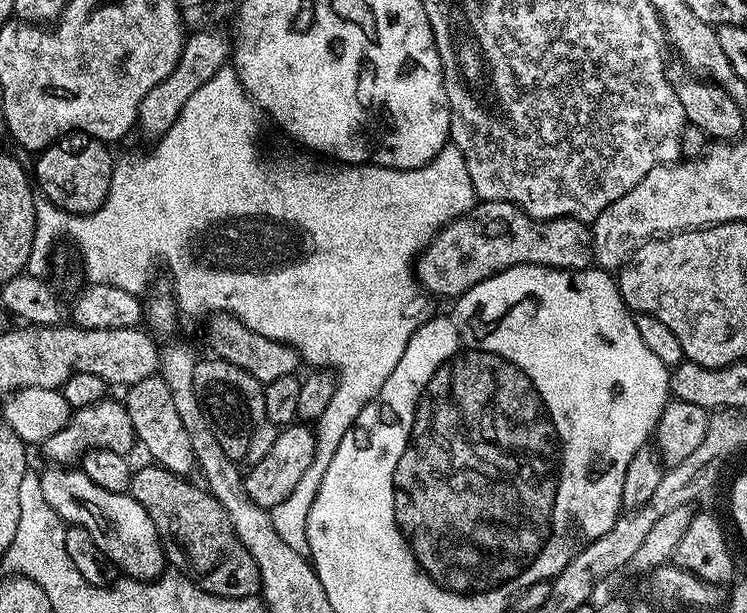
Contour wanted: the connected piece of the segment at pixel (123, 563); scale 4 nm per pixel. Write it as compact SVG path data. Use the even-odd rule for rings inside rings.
M72 466L69 472L55 472L43 469L40 472L42 494L48 505L65 522L79 523L90 530L98 550L106 554L125 577L133 580L151 581L160 576L166 568L164 547L160 544L160 535L150 520L150 514L128 492L111 492L94 486L90 478L79 467ZM80 511L84 513L80 516Z

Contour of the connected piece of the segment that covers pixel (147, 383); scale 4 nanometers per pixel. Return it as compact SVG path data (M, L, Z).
M161 375L144 378L141 382L129 385L124 405L130 420L134 423L137 441L146 448L150 457L161 467L170 470L176 475L188 476L195 469L195 456L190 446L189 434L182 425L178 410L174 405L173 395Z

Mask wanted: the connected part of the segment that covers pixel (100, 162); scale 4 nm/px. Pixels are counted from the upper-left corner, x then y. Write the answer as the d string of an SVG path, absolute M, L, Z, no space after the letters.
M69 134L59 142L44 149L35 157L36 160L36 176L34 172L34 180L44 191L43 199L47 203L56 205L67 214L91 214L97 212L103 206L108 197L108 191L112 185L112 170L114 167L114 159L108 153L109 145L103 140L98 140L94 136L86 136L83 134Z

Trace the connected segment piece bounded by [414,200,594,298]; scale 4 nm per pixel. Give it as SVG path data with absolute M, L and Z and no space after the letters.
M485 200L442 228L414 268L421 285L429 293L459 298L478 282L519 264L575 270L589 267L593 260L592 229L585 221L572 216L536 220L516 204Z

